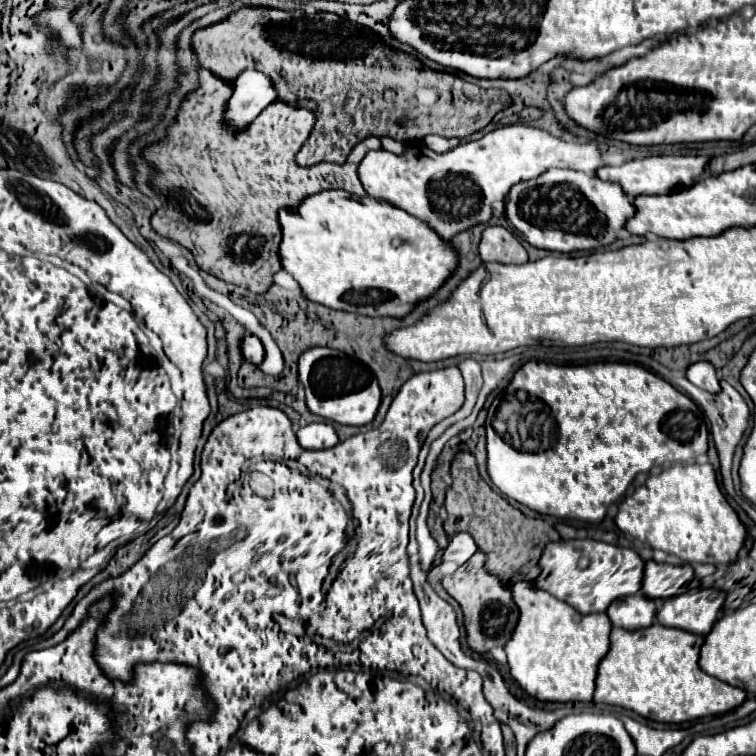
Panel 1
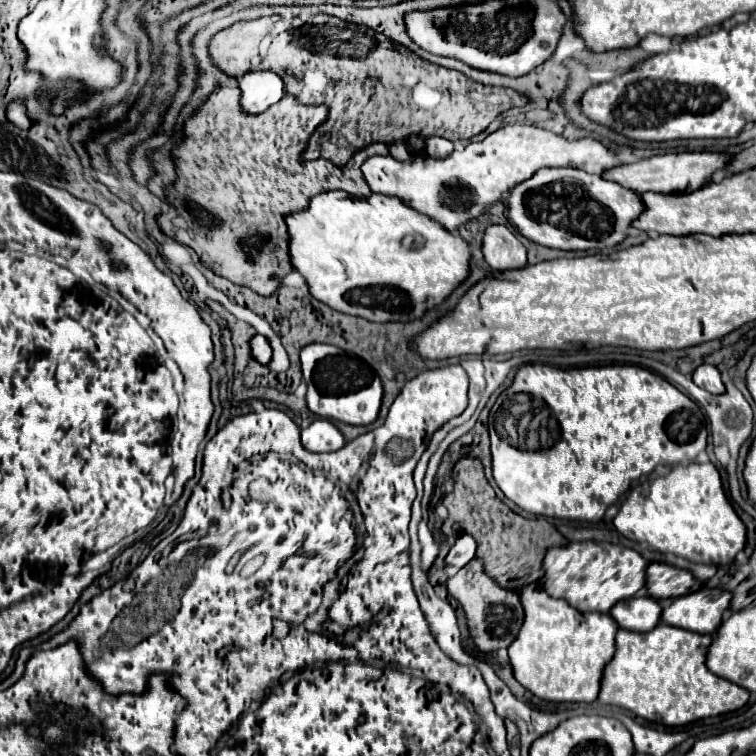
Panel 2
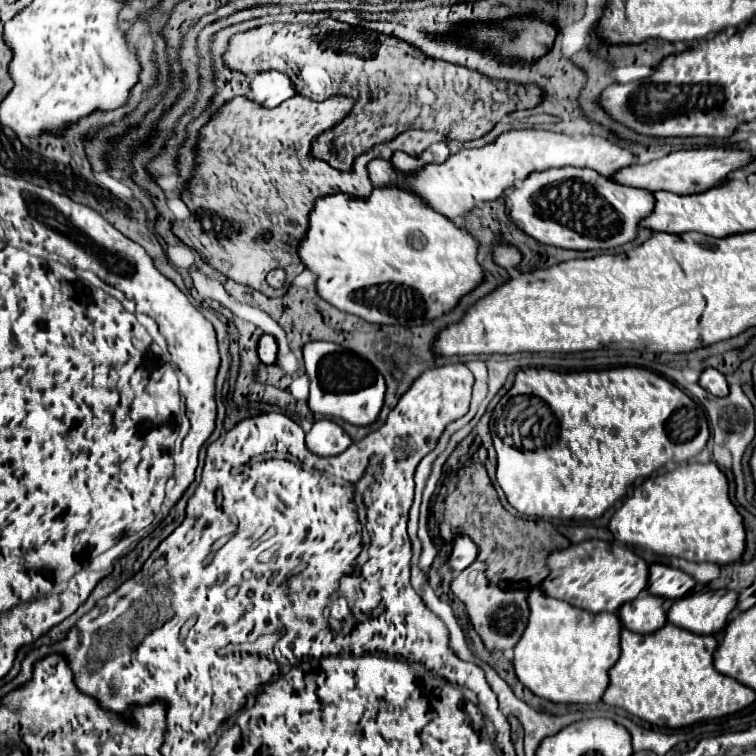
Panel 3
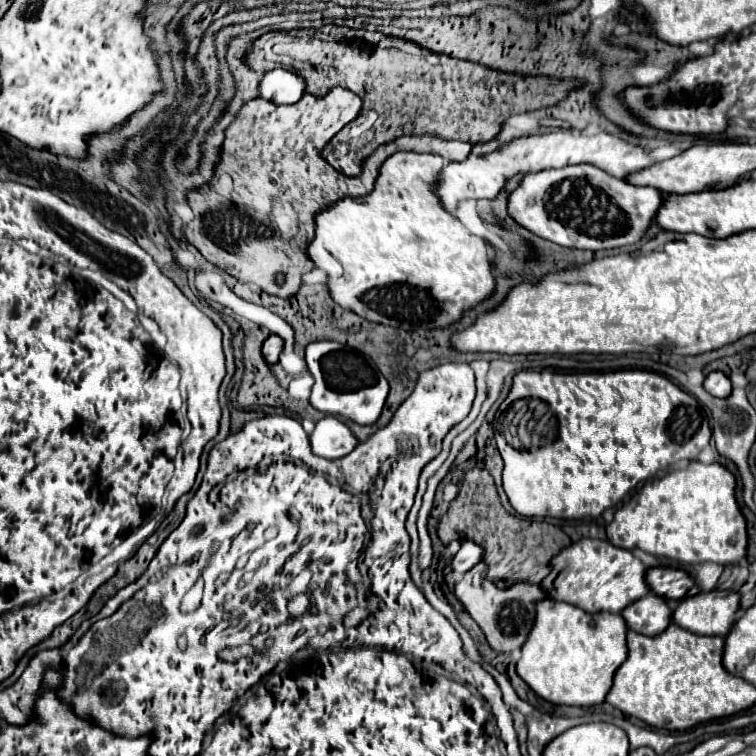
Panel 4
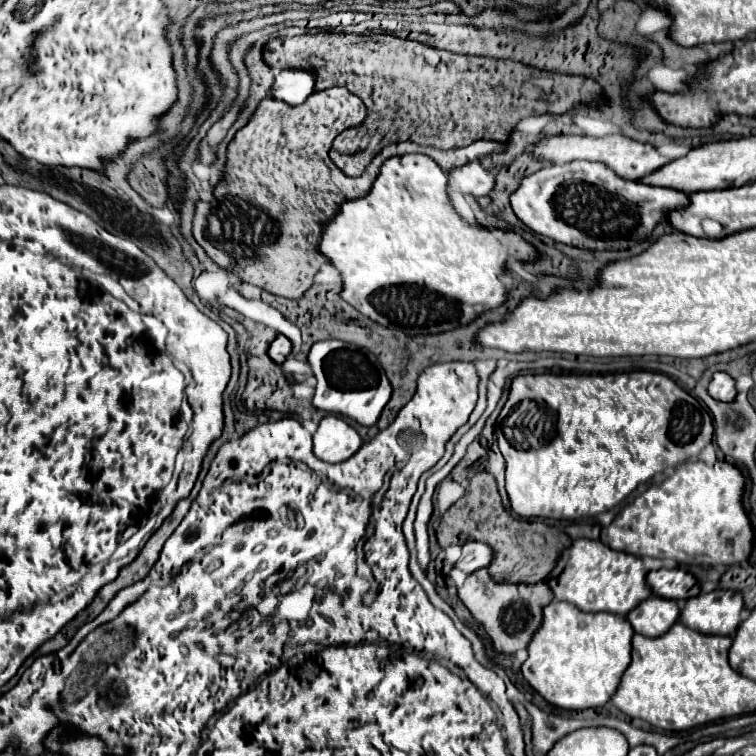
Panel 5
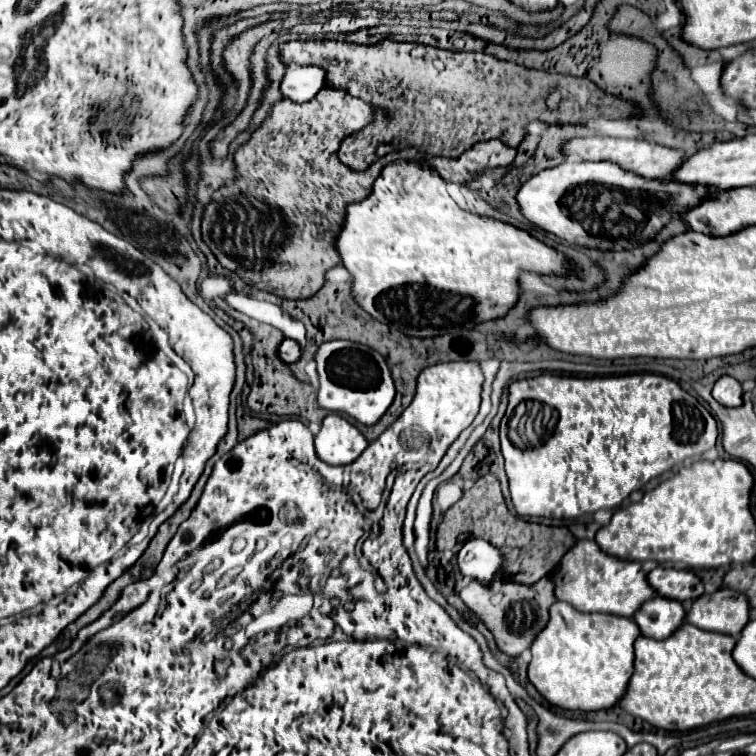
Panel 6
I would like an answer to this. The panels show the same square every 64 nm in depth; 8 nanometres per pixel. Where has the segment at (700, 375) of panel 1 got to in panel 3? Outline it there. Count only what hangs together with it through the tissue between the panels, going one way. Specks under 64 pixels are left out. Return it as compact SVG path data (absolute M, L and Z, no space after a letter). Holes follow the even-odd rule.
M708 368L702 372L700 376L700 386L714 394L714 396L726 396L728 394L728 382L726 382L726 376L714 368Z

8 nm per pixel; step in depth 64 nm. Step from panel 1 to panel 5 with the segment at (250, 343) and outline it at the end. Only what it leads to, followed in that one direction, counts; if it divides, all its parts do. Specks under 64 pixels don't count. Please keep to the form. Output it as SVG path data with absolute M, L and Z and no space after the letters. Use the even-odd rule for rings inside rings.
M278 336L278 338L270 344L270 354L276 358L278 364L282 364L282 362L288 358L290 352L292 352L292 342L286 340L284 336Z

